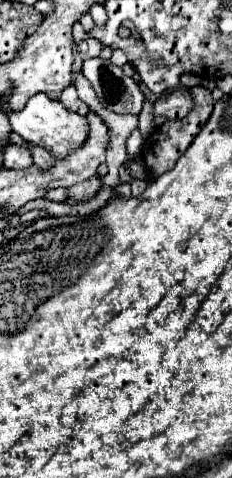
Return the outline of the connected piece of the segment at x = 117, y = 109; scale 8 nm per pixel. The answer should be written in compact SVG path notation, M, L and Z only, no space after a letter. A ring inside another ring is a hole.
M90 57L84 61L82 71L90 83L98 83L94 89L106 109L118 115L140 115L144 93L134 79L124 75L122 67L116 67L102 57Z

